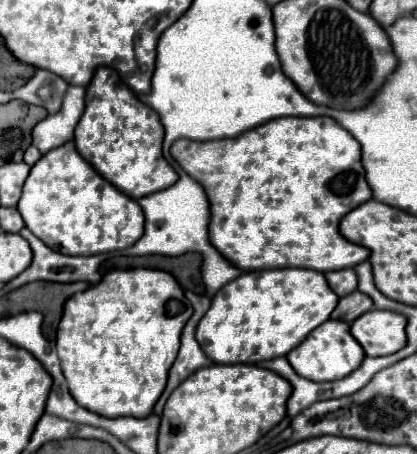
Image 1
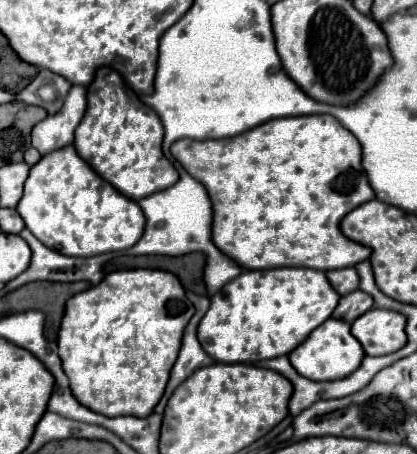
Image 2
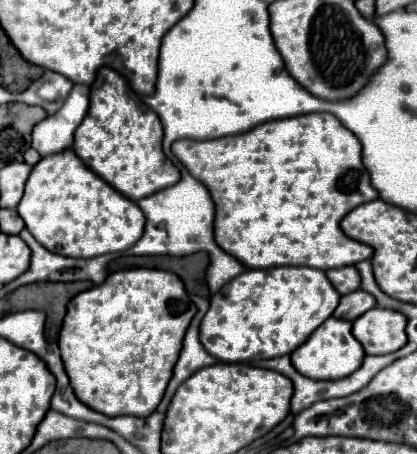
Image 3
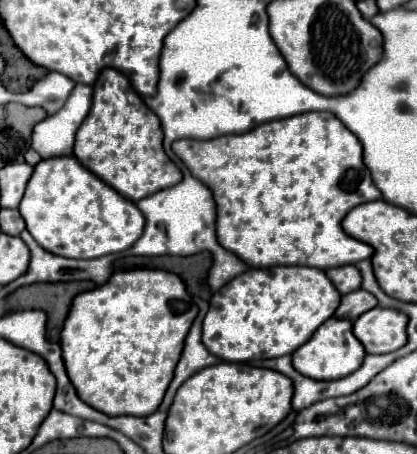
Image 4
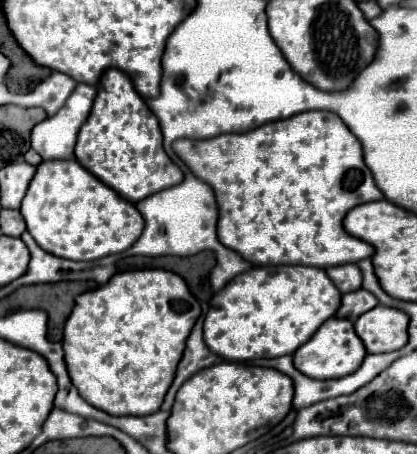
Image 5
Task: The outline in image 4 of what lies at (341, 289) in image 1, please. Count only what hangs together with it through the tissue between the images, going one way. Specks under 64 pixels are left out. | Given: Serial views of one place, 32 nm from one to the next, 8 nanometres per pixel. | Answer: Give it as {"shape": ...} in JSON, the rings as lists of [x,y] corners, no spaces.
{"shape":[[[348,264],[348,266],[338,266],[338,268],[330,268],[326,270],[326,276],[332,280],[332,284],[336,286],[336,290],[340,294],[348,294],[360,288],[362,284],[362,276],[358,272],[356,266]]]}

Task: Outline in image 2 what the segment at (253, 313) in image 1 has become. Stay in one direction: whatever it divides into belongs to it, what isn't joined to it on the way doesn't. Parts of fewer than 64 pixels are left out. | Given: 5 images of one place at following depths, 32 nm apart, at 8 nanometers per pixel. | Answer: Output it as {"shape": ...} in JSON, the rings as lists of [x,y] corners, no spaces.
{"shape":[[[272,268],[272,270],[244,270],[238,278],[230,280],[218,294],[212,296],[210,310],[204,314],[198,326],[198,340],[214,362],[258,362],[290,354],[302,344],[308,334],[330,318],[340,296],[328,284],[328,278],[320,270],[312,268]]]}

